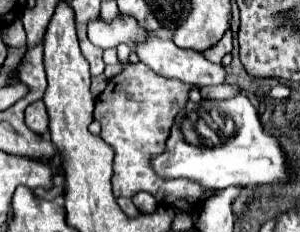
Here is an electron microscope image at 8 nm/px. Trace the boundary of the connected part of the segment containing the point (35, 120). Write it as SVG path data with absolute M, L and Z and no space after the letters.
M41 100L33 102L27 106L27 112L25 112L25 120L27 120L27 126L35 132L35 134L45 134L47 132L47 124L49 124L49 118L47 118L47 112L45 112L45 104Z

